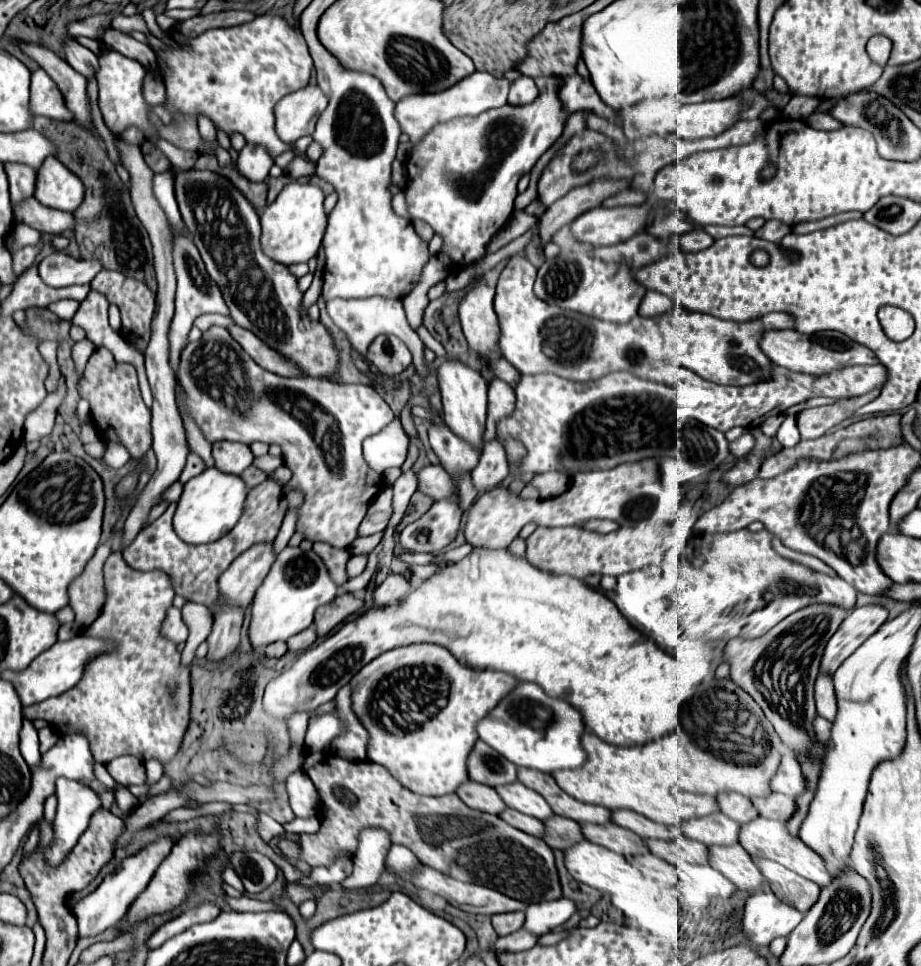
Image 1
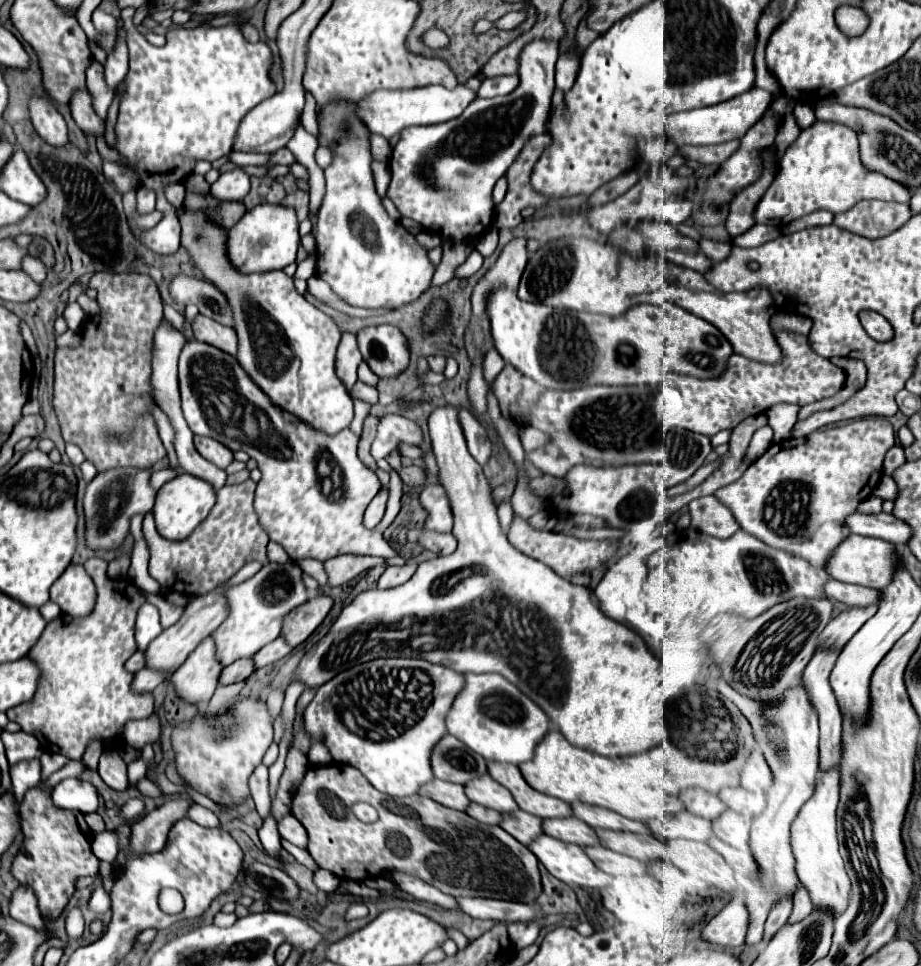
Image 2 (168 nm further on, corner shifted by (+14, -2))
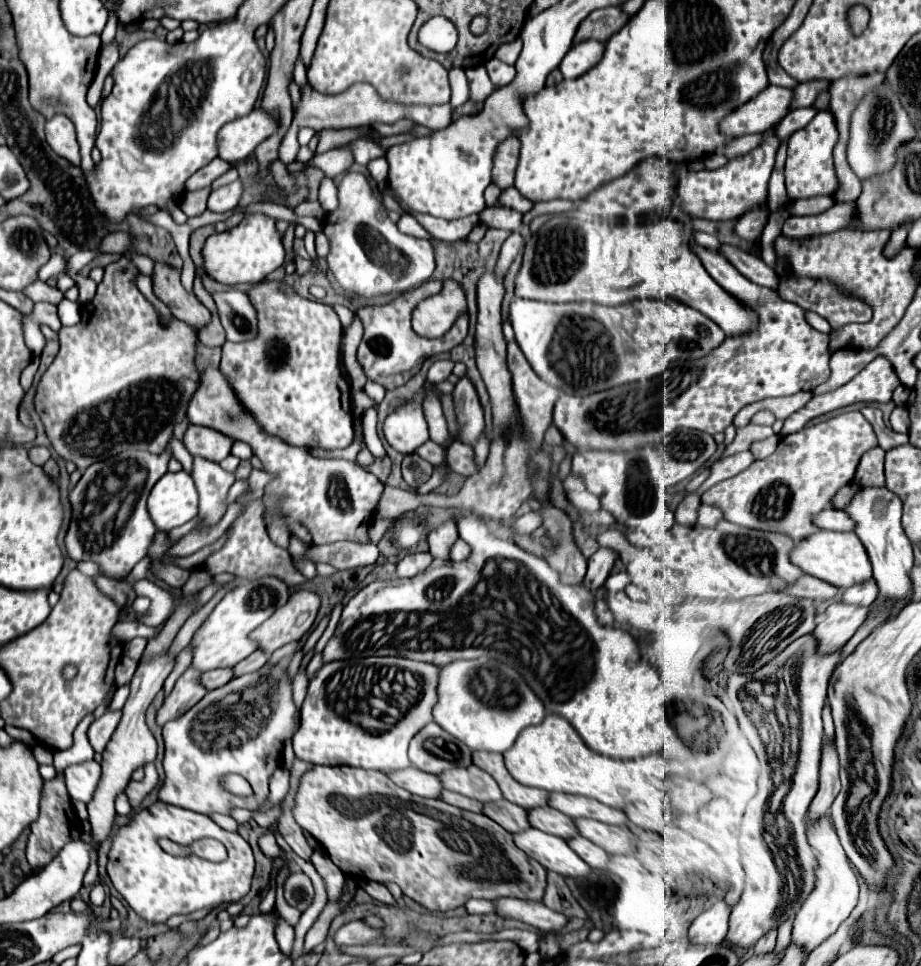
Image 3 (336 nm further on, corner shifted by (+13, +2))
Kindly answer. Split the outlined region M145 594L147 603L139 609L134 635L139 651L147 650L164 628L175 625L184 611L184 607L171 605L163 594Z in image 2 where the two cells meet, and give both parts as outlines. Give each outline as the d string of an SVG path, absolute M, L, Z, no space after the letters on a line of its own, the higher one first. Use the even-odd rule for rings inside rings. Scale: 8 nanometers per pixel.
M145 593L147 602L155 605L160 612L160 622L164 628L175 625L175 622L181 617L184 607L176 607L171 605L163 594Z
M145 603L136 617L135 641L139 651L145 651L164 630L160 622L160 612L155 605Z

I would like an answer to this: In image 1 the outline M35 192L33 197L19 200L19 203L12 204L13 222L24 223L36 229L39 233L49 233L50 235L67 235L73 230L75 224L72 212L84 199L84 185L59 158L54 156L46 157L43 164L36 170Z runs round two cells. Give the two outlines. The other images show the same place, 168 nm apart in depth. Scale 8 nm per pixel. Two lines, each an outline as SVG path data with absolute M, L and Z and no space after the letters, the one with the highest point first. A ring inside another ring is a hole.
M46 157L36 170L35 192L33 197L39 203L65 212L75 212L84 199L84 185L59 158Z
M35 197L19 200L19 203L12 204L12 210L14 223L24 223L29 227L36 229L36 231L39 231L41 234L49 233L53 236L59 234L67 235L67 233L73 230L75 224L72 213L46 207L46 205L39 203Z

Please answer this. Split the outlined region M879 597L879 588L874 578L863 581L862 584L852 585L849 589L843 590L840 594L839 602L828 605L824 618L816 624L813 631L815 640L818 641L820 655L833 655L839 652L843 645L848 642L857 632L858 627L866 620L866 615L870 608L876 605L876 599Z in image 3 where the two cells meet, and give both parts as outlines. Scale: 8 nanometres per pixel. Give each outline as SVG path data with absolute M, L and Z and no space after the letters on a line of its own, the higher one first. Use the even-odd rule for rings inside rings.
M874 578L863 581L862 584L852 585L849 589L843 590L840 599L843 603L872 608L876 605L879 597L879 588Z
M841 599L828 605L824 618L813 631L818 641L819 654L833 655L839 652L866 620L869 610L863 606L843 603Z

